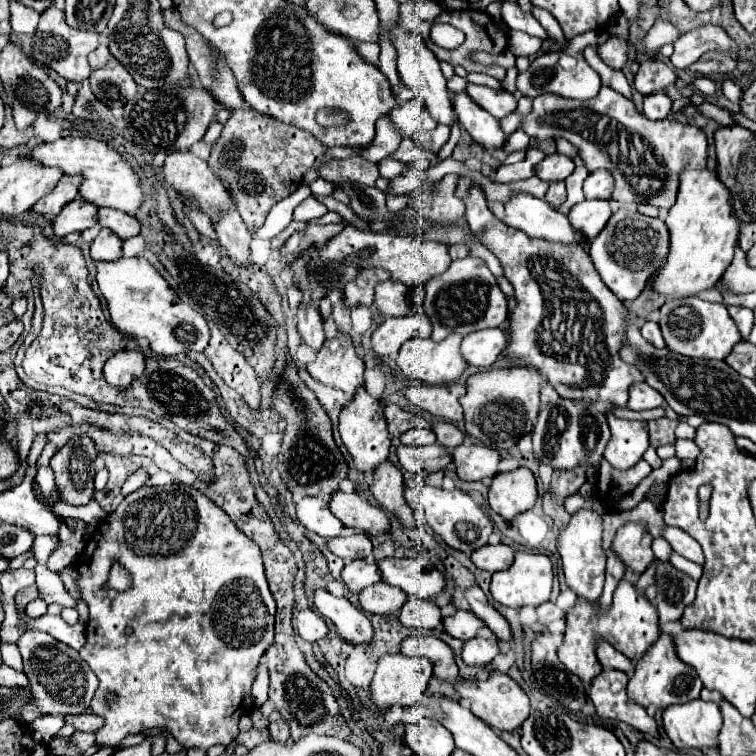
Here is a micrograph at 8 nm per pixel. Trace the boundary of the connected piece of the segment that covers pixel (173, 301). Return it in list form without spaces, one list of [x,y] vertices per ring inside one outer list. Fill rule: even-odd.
[[[146,258],[96,262],[96,280],[102,296],[108,300],[112,324],[128,336],[144,338],[152,352],[170,358],[188,350],[202,352],[208,346],[210,328],[206,318],[182,302]]]

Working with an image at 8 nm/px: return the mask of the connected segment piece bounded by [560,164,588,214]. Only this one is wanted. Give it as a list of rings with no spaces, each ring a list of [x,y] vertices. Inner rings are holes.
[[[578,164],[576,170],[574,170],[574,174],[568,178],[568,200],[564,202],[564,206],[560,208],[560,212],[568,214],[568,210],[572,208],[572,204],[578,204],[580,200],[584,200],[582,182],[584,182],[586,176],[588,176],[588,170],[582,164]]]

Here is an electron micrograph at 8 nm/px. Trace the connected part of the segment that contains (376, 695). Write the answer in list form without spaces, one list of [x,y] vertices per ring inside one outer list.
[[[400,652],[386,654],[378,660],[378,668],[372,680],[372,702],[380,710],[386,710],[390,706],[414,706],[422,698],[422,692],[426,690],[430,678],[432,678],[432,662],[428,658],[422,656],[408,658]]]

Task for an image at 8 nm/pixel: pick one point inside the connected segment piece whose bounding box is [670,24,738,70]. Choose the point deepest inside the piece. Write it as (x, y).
(691, 45)

